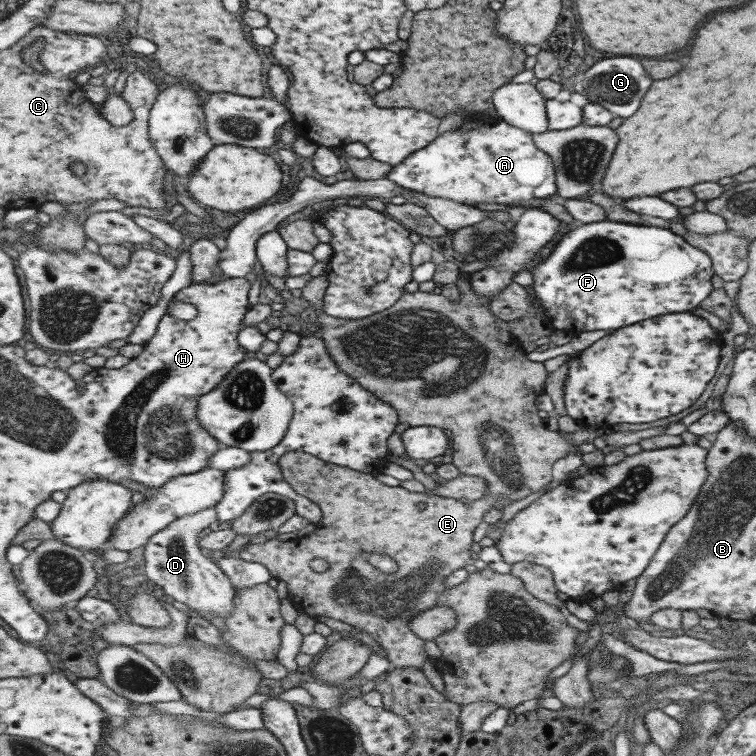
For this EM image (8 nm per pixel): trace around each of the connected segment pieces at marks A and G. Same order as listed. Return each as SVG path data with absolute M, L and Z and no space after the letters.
M503 120L496 123L484 122L479 128L469 132L462 131L461 128L445 131L427 148L411 154L403 163L394 166L386 177L407 190L437 198L450 198L469 205L483 202L509 205L558 194L557 175L551 156L537 148L532 132L517 128Z
M615 56L605 58L589 67L584 73L576 74L573 89L575 93L584 95L589 102L604 106L616 117L630 118L642 106L641 100L651 88L653 78L647 74L647 70L641 66L637 58L631 56Z

